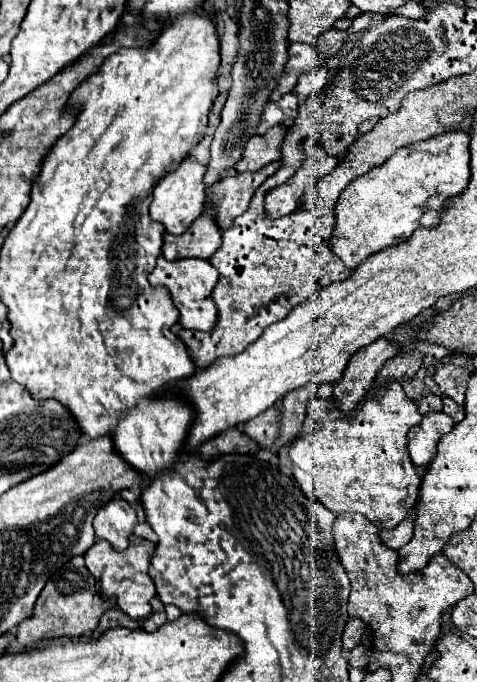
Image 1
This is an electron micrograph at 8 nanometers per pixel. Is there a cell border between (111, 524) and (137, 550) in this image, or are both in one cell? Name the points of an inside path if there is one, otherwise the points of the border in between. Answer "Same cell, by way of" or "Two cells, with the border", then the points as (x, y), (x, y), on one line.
Two cells, with the border (100, 540), (106, 540), (116, 551), (122, 552), (128, 548), (129, 540), (131, 539), (131, 536), (133, 536)

